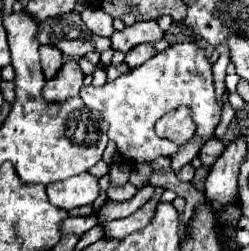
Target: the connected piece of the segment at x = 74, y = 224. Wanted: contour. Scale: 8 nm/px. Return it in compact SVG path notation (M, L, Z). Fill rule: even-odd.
M89 215L89 217L67 217L67 221L63 221L63 235L69 235L69 233L83 235L93 225L97 225L97 215Z

